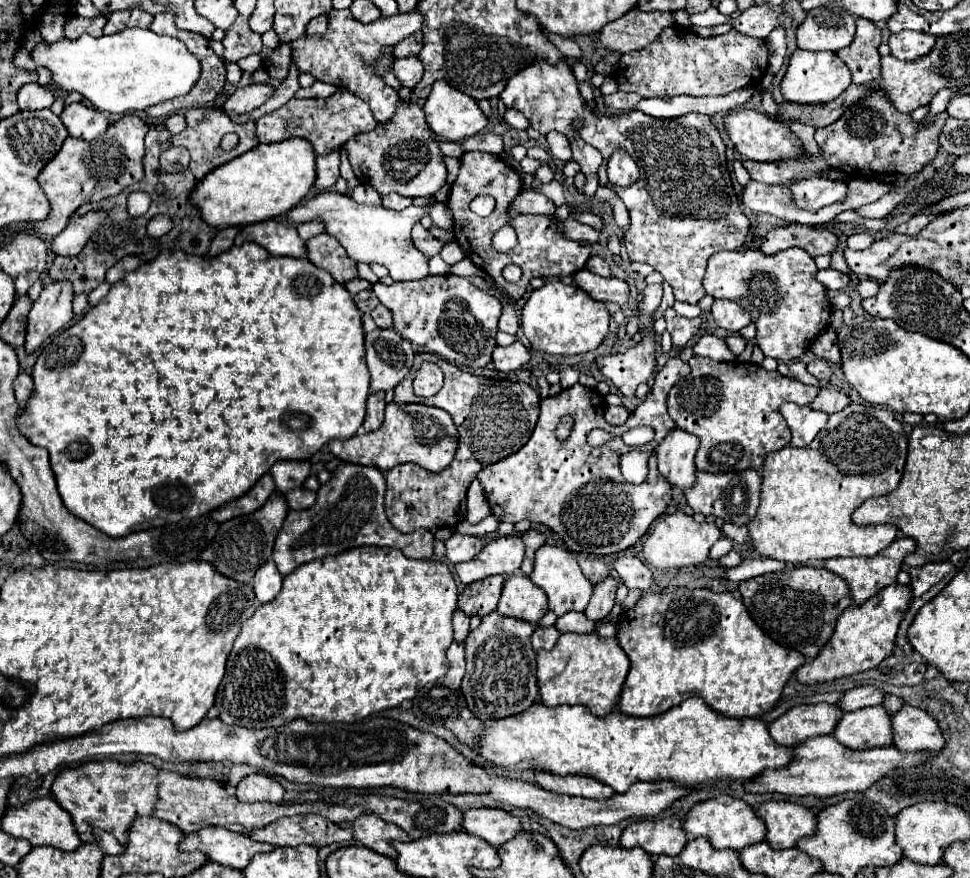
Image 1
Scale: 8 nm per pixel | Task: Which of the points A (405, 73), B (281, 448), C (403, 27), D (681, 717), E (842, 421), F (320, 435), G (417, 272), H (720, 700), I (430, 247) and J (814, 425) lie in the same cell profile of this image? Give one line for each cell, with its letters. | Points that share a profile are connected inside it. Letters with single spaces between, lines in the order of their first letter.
A
B F
C
D
E
G
H
I
J

